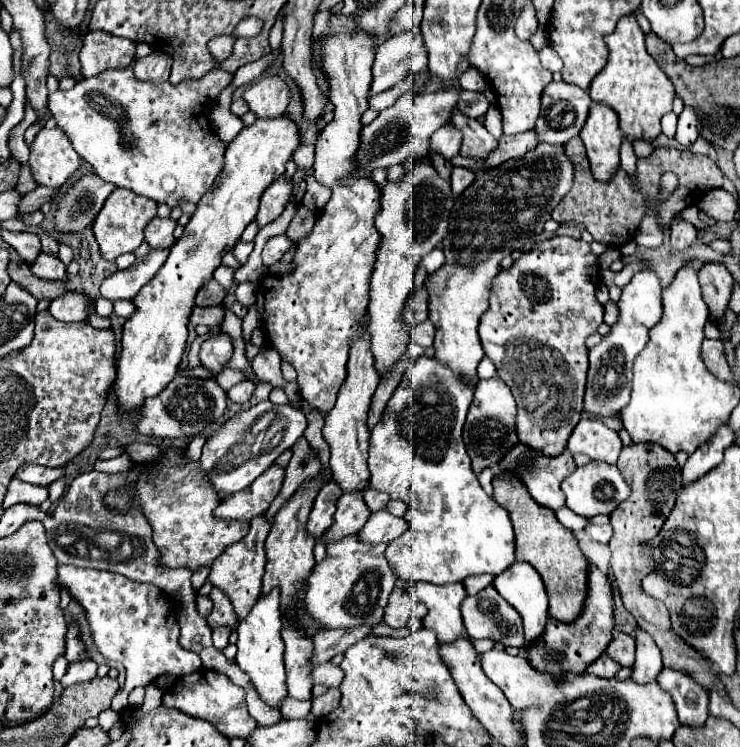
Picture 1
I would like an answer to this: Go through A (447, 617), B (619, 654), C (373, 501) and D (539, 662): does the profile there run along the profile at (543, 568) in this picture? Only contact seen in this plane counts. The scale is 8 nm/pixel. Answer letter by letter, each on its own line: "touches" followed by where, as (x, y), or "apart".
A: apart
B: apart
C: apart
D: touches (584, 603)

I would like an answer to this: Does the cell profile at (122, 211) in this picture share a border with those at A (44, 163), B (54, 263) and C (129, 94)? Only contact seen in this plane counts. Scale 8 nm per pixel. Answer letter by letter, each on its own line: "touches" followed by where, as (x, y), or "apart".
A: apart
B: apart
C: touches (138, 194)

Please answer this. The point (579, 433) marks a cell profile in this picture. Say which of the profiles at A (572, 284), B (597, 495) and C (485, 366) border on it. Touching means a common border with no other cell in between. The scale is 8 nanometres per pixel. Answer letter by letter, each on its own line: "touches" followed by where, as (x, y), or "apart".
A: touches (572, 431)
B: touches (604, 461)
C: apart

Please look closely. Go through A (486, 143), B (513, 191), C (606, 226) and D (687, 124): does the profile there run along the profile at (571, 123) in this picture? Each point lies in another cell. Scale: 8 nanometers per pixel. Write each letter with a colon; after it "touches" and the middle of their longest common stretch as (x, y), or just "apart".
A: apart
B: touches (550, 143)
C: touches (570, 139)
D: apart

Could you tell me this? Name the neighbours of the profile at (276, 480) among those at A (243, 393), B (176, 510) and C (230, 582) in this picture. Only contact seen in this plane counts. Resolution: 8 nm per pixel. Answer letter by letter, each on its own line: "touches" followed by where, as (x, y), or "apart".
A: apart
B: touches (226, 519)
C: touches (256, 517)

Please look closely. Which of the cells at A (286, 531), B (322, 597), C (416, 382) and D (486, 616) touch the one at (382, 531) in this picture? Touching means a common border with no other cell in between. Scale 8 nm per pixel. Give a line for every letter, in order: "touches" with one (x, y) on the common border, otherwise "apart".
A: apart
B: touches (369, 542)
C: touches (402, 533)
D: apart

